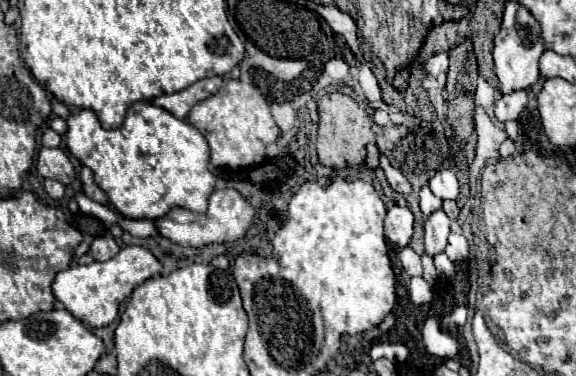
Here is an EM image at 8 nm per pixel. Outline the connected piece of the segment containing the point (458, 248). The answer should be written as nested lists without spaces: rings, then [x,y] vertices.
[[[452,232],[448,236],[446,256],[452,262],[464,262],[464,260],[468,260],[468,252],[470,252],[470,246],[468,246],[468,240],[462,236],[462,232]]]

